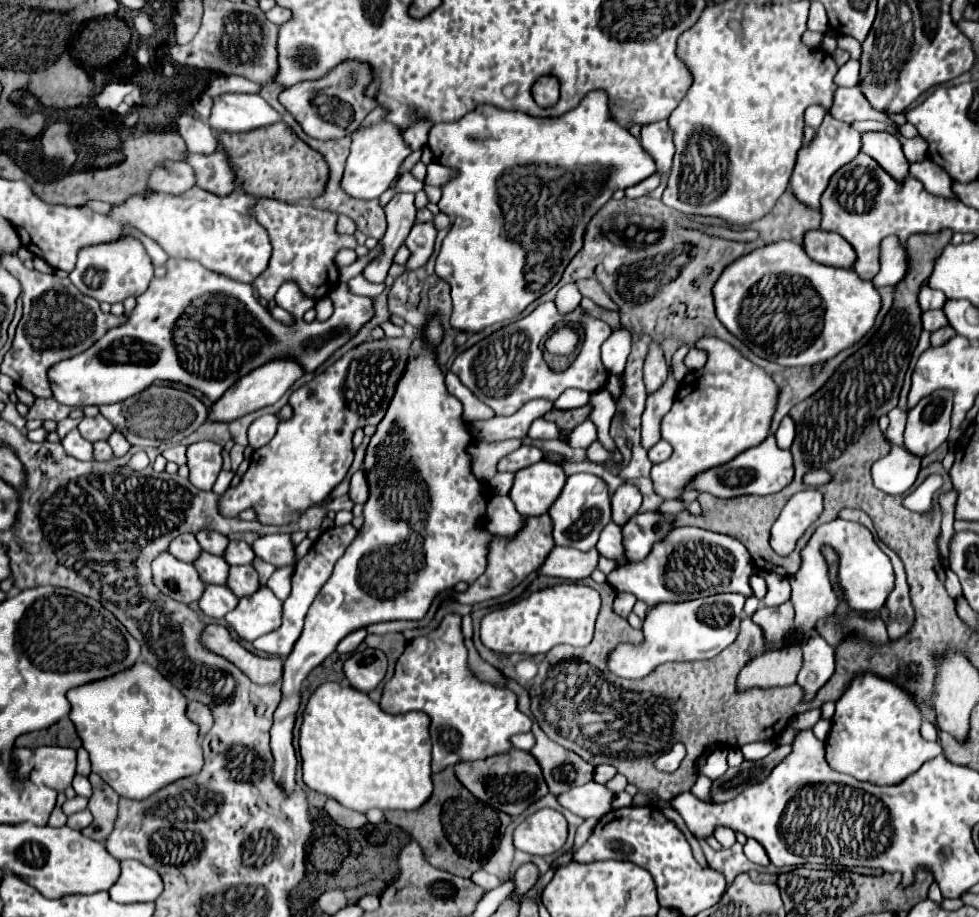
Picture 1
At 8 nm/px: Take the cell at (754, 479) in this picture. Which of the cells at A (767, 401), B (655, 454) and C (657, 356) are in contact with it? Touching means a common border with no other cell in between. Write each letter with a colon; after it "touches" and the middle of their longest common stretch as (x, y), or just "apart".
A: touches (728, 460)
B: apart
C: apart

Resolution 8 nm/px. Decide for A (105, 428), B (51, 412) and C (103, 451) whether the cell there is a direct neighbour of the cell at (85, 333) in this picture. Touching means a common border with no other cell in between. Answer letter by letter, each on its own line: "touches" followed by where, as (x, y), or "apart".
A: apart
B: touches (43, 398)
C: apart

